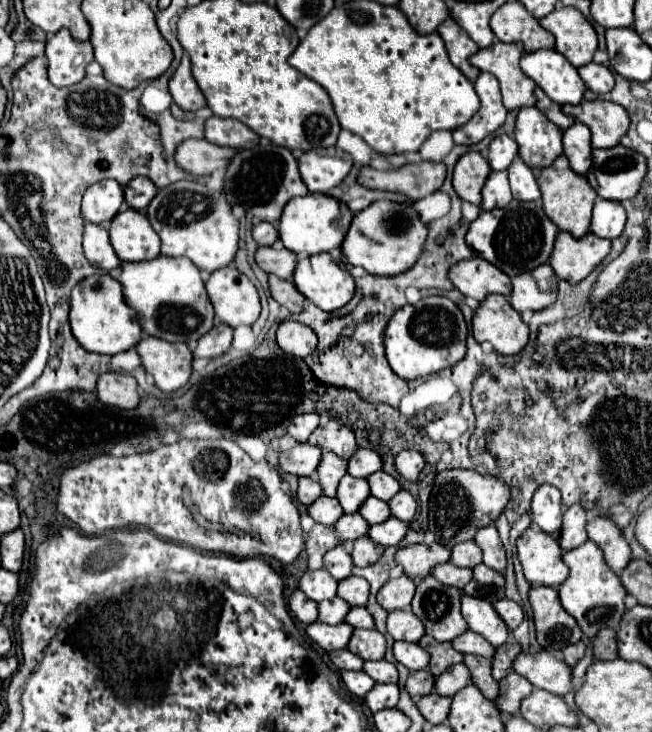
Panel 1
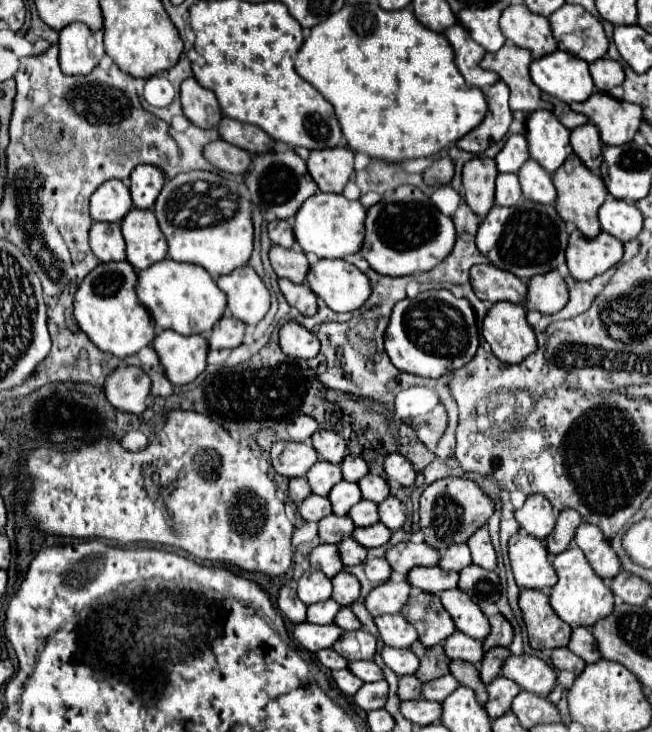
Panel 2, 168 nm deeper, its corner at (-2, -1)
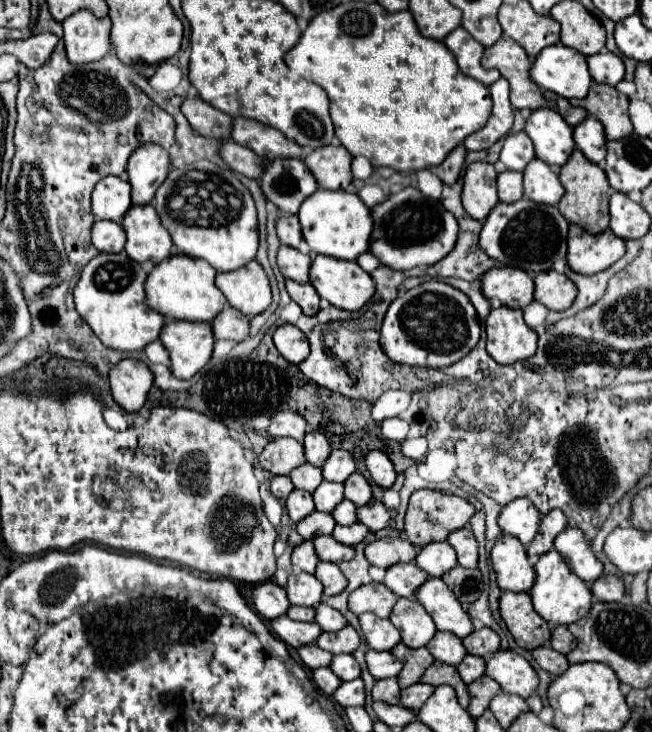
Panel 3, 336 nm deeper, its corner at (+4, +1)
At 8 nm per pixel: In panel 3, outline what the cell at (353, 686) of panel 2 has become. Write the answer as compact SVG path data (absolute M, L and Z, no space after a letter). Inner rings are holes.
M318 668L318 670L314 670L312 672L312 678L314 678L314 682L318 684L318 688L324 692L324 694L332 694L342 682L340 682L340 678L330 670L330 668Z

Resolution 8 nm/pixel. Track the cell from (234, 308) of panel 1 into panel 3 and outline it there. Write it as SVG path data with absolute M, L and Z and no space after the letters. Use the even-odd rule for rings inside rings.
M256 260L236 272L220 272L216 276L216 286L226 294L230 306L250 318L272 304L268 274Z

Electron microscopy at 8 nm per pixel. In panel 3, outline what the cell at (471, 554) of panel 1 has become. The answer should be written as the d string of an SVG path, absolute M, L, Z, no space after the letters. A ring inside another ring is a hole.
M430 542L418 552L416 566L422 568L428 576L442 576L456 566L454 548L450 548L448 542Z

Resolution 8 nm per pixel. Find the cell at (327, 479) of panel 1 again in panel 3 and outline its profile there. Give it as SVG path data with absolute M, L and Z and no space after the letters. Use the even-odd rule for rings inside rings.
M302 464L294 468L294 472L290 472L290 478L292 478L294 488L306 490L306 492L314 492L314 488L318 488L318 484L324 480L322 470L312 464Z

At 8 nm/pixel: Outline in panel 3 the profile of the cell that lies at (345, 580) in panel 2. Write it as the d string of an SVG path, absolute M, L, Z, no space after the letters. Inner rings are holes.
M320 562L314 576L322 582L326 596L340 594L348 584L348 580L342 576L340 568L336 564L332 564L332 562Z

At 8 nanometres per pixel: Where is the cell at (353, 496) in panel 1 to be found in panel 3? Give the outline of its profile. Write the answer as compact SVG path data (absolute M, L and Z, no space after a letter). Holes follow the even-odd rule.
M322 482L314 490L314 506L318 512L332 512L334 504L340 504L344 500L344 486L336 482Z

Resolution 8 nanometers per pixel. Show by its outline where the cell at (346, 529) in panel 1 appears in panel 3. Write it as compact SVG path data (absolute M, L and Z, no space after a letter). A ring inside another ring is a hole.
M312 512L310 516L306 516L304 520L298 522L298 534L304 538L304 540L312 540L314 536L320 536L320 534L330 534L334 530L336 522L330 514L326 512Z

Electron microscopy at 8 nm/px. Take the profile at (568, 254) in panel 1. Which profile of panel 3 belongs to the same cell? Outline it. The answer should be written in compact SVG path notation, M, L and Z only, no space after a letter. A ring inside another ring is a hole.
M572 224L568 232L568 266L580 274L598 274L626 254L626 242L614 232L588 234Z

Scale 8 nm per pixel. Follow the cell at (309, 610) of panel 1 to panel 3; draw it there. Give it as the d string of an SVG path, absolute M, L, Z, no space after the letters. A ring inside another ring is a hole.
M262 582L252 590L252 606L268 620L284 616L290 608L286 590L274 582Z

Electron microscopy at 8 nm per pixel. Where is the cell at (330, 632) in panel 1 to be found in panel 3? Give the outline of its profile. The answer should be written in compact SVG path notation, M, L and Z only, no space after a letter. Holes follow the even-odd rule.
M288 616L272 620L272 630L280 636L282 642L286 642L292 648L298 648L298 646L314 642L322 632L316 622L312 622L312 624L296 622L296 620L290 620Z

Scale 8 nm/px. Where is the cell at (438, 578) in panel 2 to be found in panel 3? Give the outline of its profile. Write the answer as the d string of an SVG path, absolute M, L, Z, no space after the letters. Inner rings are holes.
M394 564L386 570L386 576L382 580L384 586L388 586L398 598L410 598L414 588L426 580L426 572L418 570L416 564Z

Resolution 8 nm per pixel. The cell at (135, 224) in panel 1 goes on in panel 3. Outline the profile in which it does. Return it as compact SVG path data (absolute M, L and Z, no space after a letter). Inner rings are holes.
M152 204L132 206L122 218L122 226L128 238L126 254L132 260L140 264L160 264L172 254L172 238L166 228L162 228Z

